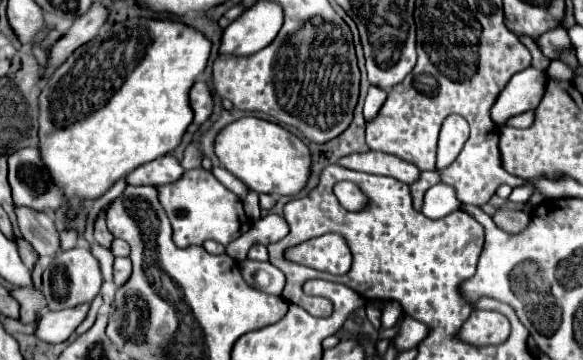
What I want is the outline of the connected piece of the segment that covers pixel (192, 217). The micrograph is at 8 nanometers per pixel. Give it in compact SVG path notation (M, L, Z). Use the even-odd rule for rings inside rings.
M202 167L186 171L180 181L162 185L158 187L158 191L160 199L164 199L166 213L172 223L172 241L178 247L202 245L208 239L228 245L250 229L250 221L246 217L240 197L228 191L210 171Z

